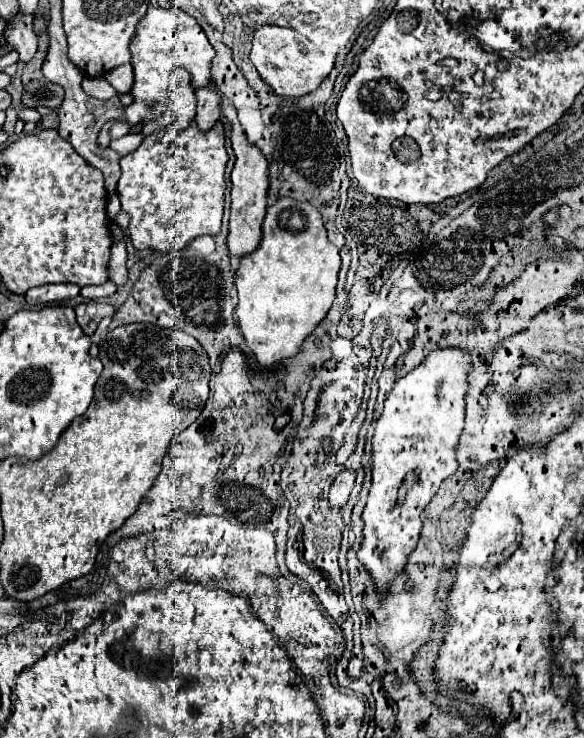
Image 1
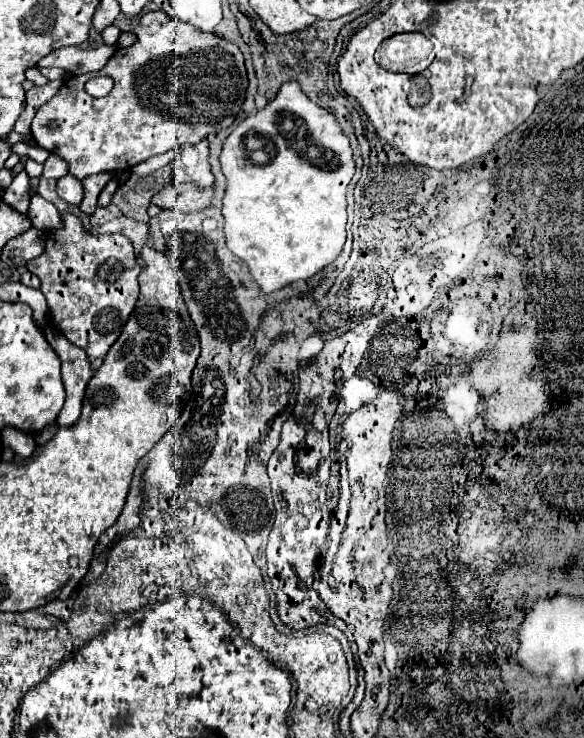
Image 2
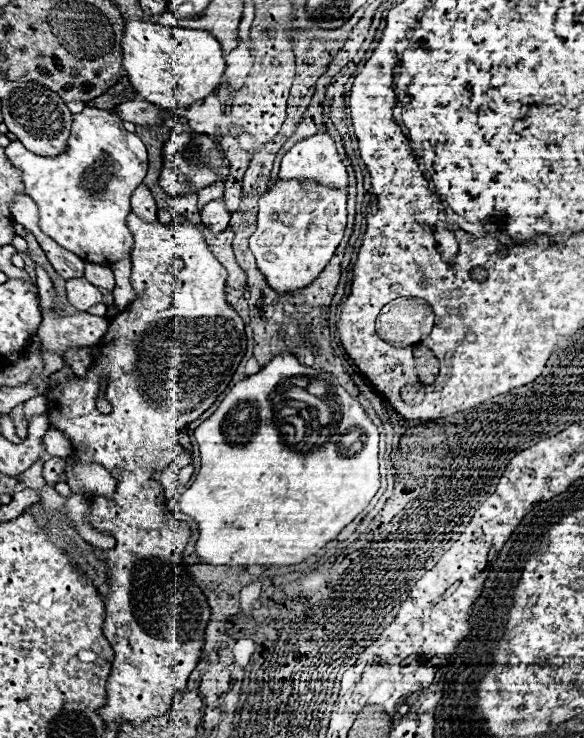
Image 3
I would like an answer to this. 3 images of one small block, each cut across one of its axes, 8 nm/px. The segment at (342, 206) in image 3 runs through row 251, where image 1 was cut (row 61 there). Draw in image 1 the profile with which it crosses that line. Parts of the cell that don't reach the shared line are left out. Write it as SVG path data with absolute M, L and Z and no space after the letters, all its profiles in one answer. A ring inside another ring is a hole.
M262 26L254 32L250 60L260 78L274 90L276 96L300 98L314 92L332 72L338 46L316 46L306 36L280 26Z

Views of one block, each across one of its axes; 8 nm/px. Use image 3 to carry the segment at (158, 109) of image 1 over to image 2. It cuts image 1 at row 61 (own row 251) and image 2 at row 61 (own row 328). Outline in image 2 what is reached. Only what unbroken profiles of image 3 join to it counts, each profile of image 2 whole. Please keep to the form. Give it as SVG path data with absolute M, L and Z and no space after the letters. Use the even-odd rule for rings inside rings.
M162 10L144 14L134 34L136 42L128 48L118 48L102 70L68 78L58 94L48 104L38 108L32 120L32 138L36 144L66 160L70 174L78 180L100 172L126 170L148 160L150 156L164 154L182 144L196 144L208 134L228 128L244 104L248 78L242 52L236 44L212 32L202 32L190 24L174 20ZM92 76L110 76L114 80L114 90L104 98L92 98L84 90L86 80ZM52 120L58 122L56 130L48 126Z

